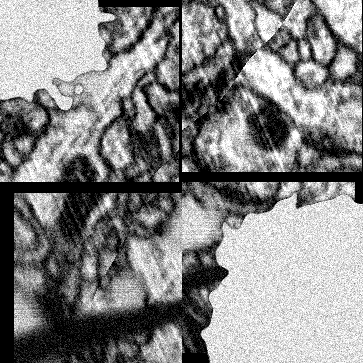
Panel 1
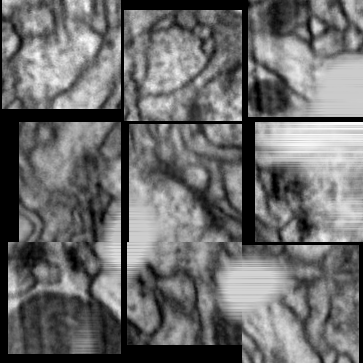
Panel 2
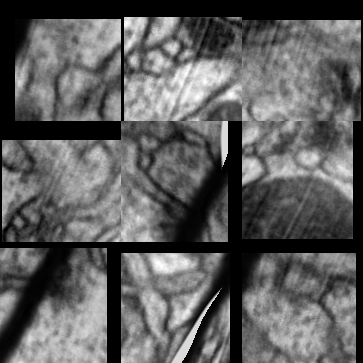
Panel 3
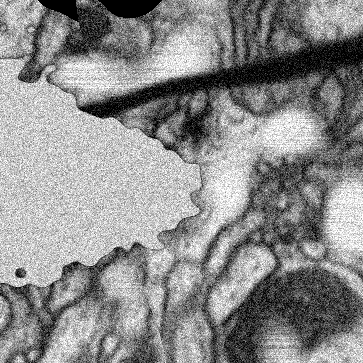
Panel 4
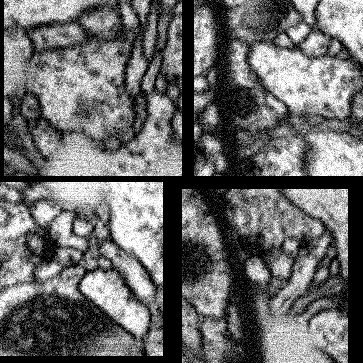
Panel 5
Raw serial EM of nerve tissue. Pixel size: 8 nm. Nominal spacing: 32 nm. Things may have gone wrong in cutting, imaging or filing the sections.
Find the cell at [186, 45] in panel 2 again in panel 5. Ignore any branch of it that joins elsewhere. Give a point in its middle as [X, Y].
[202, 39]

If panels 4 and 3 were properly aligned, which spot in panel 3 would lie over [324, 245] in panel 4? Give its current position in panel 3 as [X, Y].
[318, 154]

